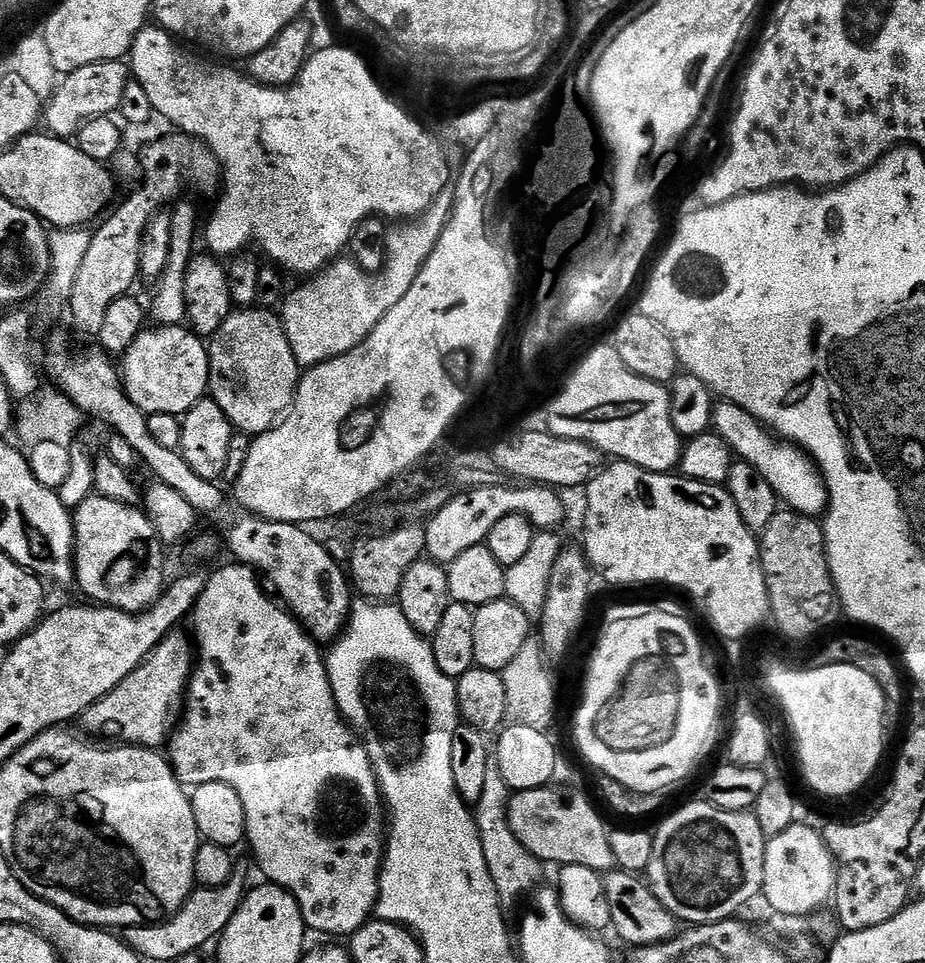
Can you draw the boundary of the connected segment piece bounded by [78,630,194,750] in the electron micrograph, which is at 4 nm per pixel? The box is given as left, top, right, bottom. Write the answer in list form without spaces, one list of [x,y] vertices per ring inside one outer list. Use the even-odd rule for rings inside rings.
[[[180,630],[169,632],[143,664],[138,665],[129,676],[122,678],[122,682],[118,682],[118,686],[110,690],[110,694],[106,694],[84,711],[78,724],[90,735],[101,736],[104,739],[101,741],[104,742],[134,748],[163,749],[171,740],[182,715],[188,681],[192,678],[194,644],[185,636]]]

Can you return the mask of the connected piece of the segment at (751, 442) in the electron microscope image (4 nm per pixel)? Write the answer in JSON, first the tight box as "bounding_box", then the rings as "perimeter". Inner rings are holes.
{"bounding_box":[712,403,828,517],"perimeter":[[[717,403],[716,413],[712,416],[712,428],[732,447],[733,453],[743,463],[754,466],[758,474],[762,474],[766,482],[774,486],[777,496],[791,511],[819,517],[827,509],[828,487],[816,467],[816,461],[803,448],[791,442],[781,442],[758,418],[754,418],[754,414],[737,404]]]}

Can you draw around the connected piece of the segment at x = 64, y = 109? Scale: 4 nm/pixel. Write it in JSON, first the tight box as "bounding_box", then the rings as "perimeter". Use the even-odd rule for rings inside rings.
{"bounding_box":[42,60,130,138],"perimeter":[[[124,60],[94,62],[90,66],[82,66],[78,70],[67,73],[61,80],[64,81],[61,82],[60,89],[53,94],[52,101],[49,104],[47,101],[42,120],[45,125],[48,123],[47,131],[51,135],[72,138],[88,120],[93,120],[99,116],[112,116],[119,109],[123,91],[126,90],[126,86],[130,81],[130,68]]]}

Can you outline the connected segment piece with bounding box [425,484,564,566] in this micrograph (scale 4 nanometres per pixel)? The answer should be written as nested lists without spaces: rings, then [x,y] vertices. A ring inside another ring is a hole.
[[[543,484],[512,486],[486,485],[453,495],[444,506],[433,512],[426,524],[427,557],[437,564],[452,564],[458,555],[484,544],[494,526],[507,516],[524,516],[537,530],[556,530],[564,520],[564,500],[559,491]]]

